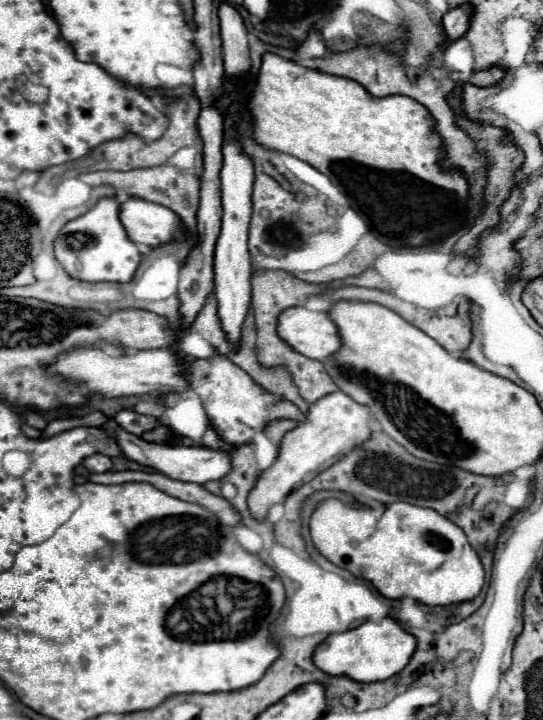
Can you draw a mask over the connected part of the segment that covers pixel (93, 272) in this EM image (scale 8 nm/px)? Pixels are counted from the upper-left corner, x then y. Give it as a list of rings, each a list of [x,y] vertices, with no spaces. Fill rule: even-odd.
[[[103,197],[85,215],[69,221],[57,241],[55,257],[65,267],[65,271],[81,281],[117,281],[129,283],[141,263],[141,251],[137,243],[127,237],[127,231],[119,219],[121,203],[115,197]]]

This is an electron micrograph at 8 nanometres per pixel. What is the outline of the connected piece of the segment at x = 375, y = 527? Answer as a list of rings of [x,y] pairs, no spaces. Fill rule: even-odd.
[[[337,499],[319,503],[309,521],[311,539],[319,553],[341,569],[351,571],[355,577],[371,581],[383,597],[405,599],[411,597],[423,605],[453,605],[475,599],[485,583],[485,571],[477,551],[469,545],[461,527],[433,509],[417,507],[411,503],[391,503],[385,507],[353,509]]]

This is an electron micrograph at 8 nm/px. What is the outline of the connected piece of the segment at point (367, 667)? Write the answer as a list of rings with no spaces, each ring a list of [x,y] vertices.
[[[385,617],[383,621],[365,621],[363,625],[329,635],[313,655],[315,665],[329,675],[347,675],[361,683],[383,681],[385,677],[397,675],[409,663],[411,655],[417,649],[415,635],[407,633],[393,617]]]

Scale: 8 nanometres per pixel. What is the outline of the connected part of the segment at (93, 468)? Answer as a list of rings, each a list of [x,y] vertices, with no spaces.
[[[95,453],[95,455],[85,457],[85,459],[83,459],[83,465],[85,465],[91,473],[105,473],[105,471],[111,471],[113,461],[111,461],[107,455]]]

